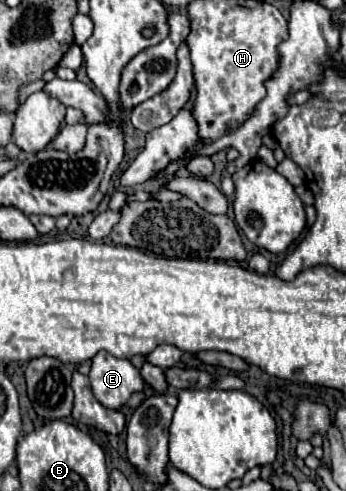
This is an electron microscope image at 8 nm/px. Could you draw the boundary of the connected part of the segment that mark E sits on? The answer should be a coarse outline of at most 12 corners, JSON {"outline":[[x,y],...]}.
{"outline":[[108,351],[94,355],[90,385],[106,409],[144,389],[140,371]]}

